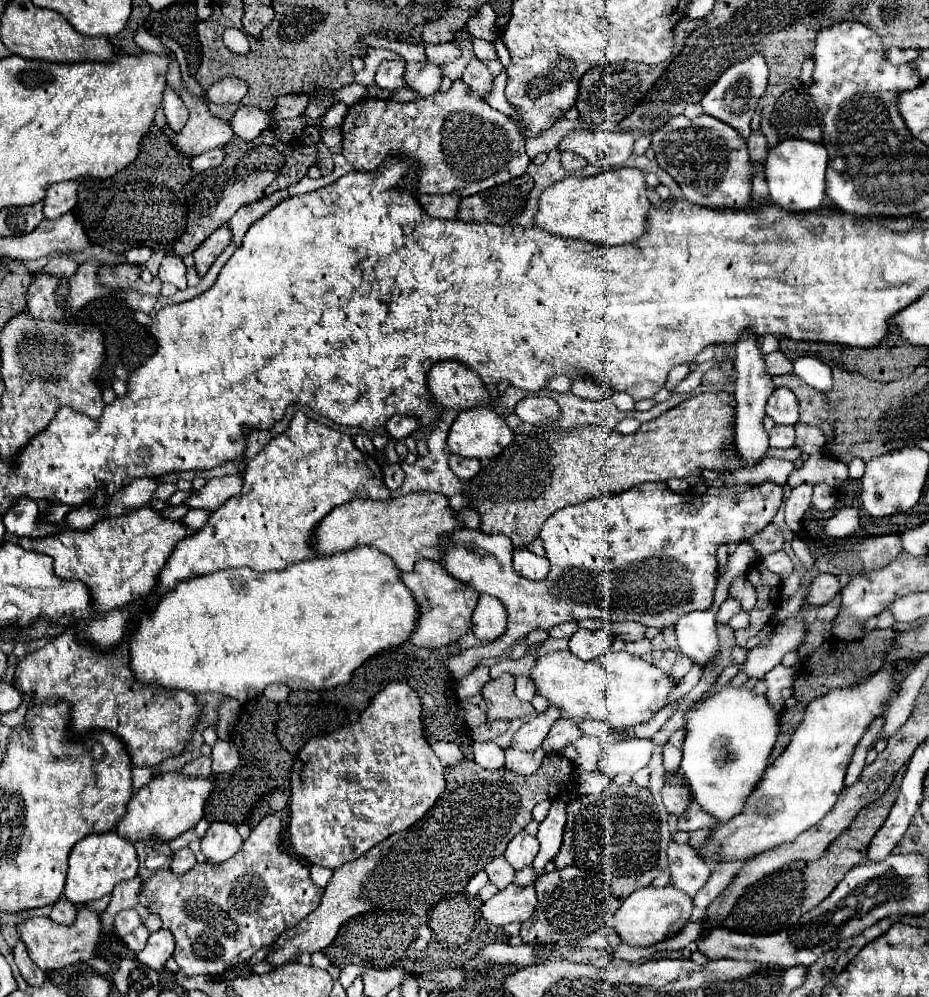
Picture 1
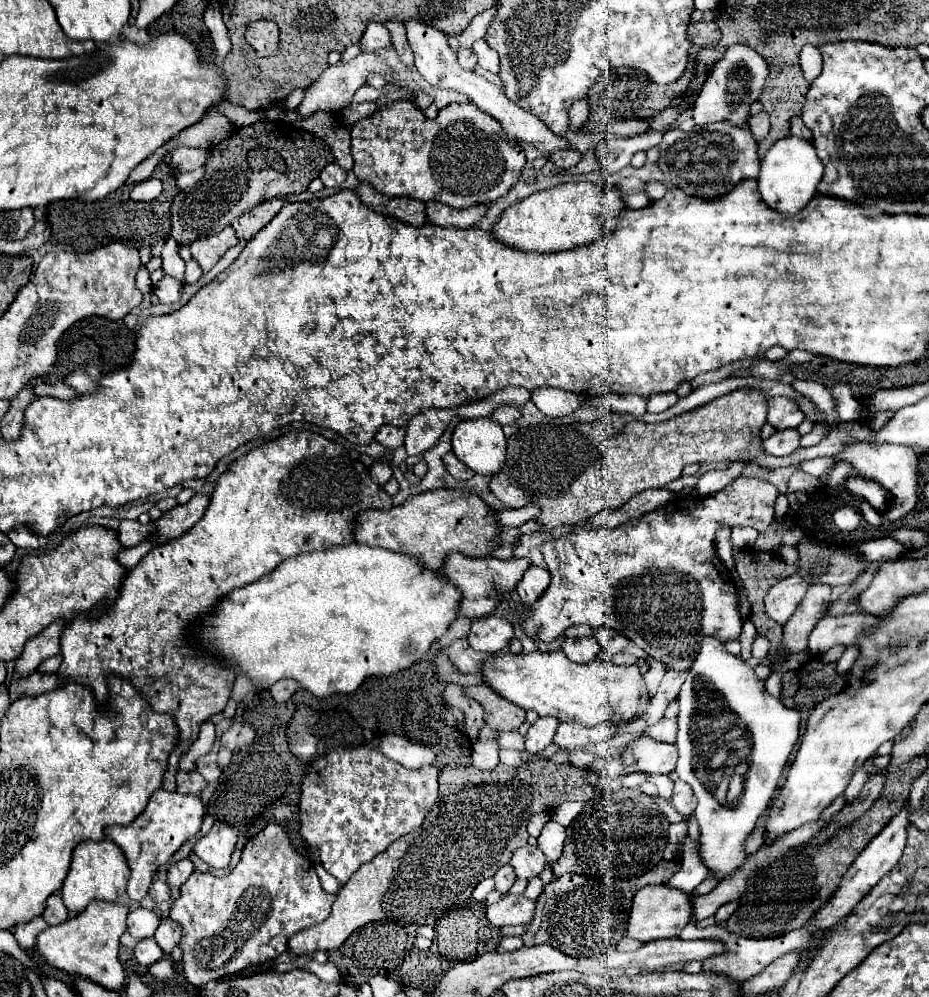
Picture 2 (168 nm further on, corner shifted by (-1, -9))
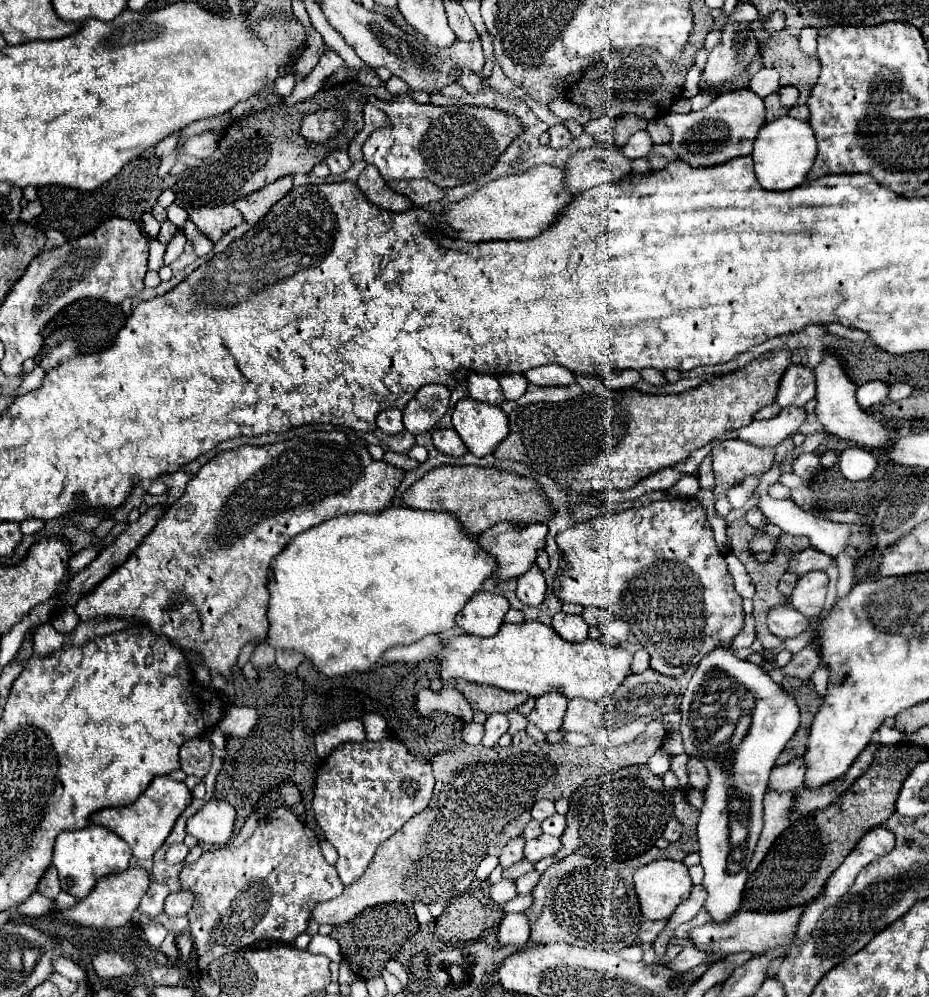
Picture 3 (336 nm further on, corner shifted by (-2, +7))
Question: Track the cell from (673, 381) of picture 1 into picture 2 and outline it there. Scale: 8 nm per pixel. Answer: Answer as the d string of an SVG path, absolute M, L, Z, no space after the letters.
M669 392L669 394L655 394L647 400L647 412L663 412L667 408L671 408L675 402L677 402L677 394L675 392Z

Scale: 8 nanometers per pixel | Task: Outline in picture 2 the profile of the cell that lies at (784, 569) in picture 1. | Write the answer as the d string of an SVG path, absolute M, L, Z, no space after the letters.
M799 574L779 580L765 596L767 614L775 622L785 624L785 620L789 620L789 616L795 612L795 608L803 600L807 588L809 588L809 584Z

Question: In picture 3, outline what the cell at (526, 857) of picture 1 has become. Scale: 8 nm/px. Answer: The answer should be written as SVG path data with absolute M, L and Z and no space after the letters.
M542 834L542 836L534 838L534 840L526 840L526 844L524 844L524 858L528 858L530 862L536 864L538 860L542 860L546 856L554 856L560 846L562 846L560 838Z

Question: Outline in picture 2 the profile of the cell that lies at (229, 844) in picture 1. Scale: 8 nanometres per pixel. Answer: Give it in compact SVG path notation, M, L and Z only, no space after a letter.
M215 822L213 828L195 842L193 852L211 868L225 868L231 862L235 842L237 842L235 828L223 822Z

